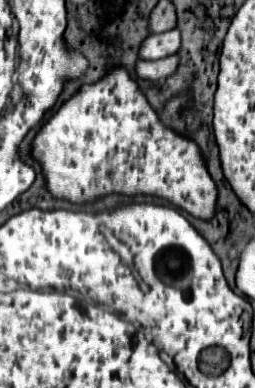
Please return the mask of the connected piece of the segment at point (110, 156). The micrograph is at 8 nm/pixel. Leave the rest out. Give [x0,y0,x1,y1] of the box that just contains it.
[32,68,216,218]

